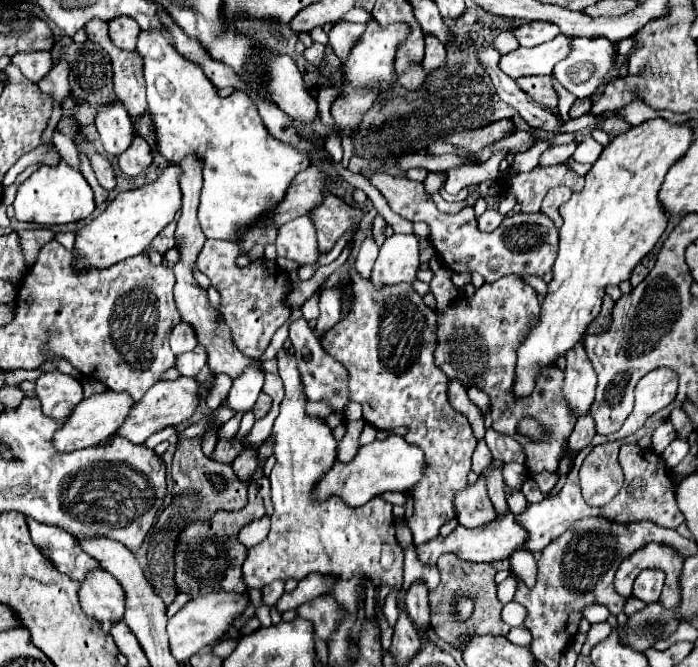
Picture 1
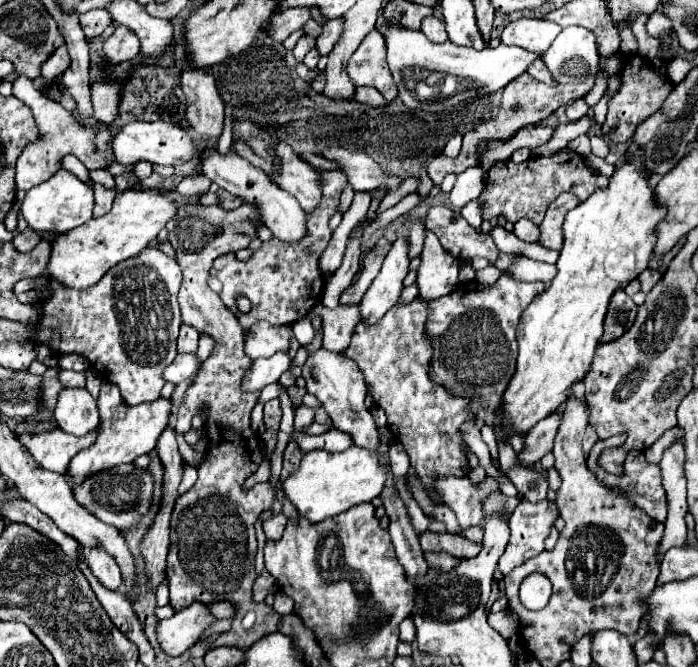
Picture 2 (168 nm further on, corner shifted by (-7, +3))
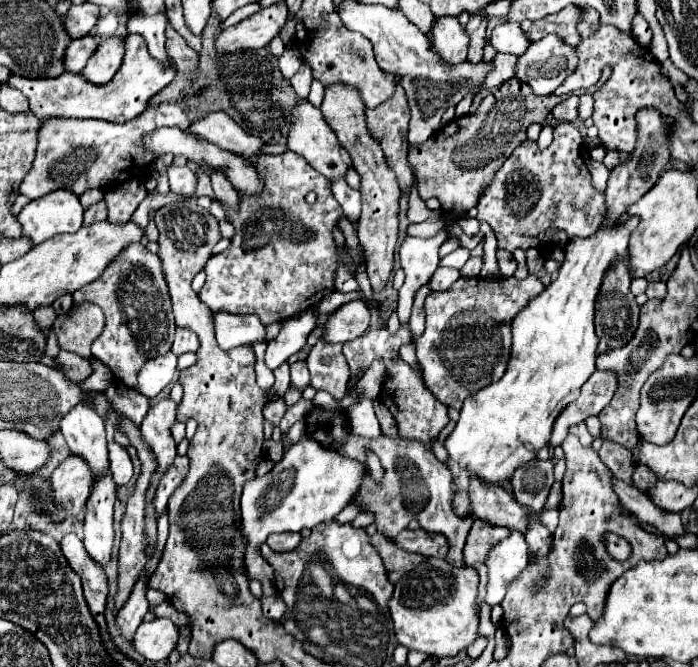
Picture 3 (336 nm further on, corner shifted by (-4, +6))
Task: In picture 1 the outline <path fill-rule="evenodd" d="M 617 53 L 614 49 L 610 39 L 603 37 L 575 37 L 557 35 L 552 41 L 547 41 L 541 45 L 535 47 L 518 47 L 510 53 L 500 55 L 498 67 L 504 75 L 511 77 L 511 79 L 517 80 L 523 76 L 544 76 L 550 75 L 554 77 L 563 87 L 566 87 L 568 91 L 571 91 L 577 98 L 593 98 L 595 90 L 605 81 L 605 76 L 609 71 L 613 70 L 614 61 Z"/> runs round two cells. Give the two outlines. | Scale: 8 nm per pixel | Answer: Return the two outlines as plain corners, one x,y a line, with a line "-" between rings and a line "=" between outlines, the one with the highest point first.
560,34
541,45
531,48
519,46
510,53
500,55
498,67
514,80
523,76
552,76
556,63
565,59
569,51
570,38
=
570,36
570,51
565,59
556,63
553,69
554,77
563,87
571,91
577,98
593,98
595,90
605,81
605,76
613,70
617,55
610,39
603,37

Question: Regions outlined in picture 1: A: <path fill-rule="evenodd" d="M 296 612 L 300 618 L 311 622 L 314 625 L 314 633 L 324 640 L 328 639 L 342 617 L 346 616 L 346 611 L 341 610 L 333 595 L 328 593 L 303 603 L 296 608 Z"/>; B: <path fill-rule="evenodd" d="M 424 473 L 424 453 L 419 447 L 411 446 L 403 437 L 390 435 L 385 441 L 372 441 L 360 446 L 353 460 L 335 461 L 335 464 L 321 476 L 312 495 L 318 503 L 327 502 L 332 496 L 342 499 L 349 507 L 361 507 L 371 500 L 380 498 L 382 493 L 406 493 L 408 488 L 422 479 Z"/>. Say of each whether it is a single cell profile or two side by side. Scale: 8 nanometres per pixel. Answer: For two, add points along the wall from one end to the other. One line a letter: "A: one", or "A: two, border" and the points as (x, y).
A: one
B: one

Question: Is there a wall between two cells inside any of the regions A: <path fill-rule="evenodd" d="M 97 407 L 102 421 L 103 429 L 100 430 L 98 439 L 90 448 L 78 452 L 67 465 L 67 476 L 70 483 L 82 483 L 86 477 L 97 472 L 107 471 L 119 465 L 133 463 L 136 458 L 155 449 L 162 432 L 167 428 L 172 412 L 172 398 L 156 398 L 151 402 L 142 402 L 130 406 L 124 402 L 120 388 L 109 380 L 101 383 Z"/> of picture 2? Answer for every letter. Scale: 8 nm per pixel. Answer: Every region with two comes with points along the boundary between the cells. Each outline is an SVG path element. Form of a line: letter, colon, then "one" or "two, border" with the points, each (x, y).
A: one

